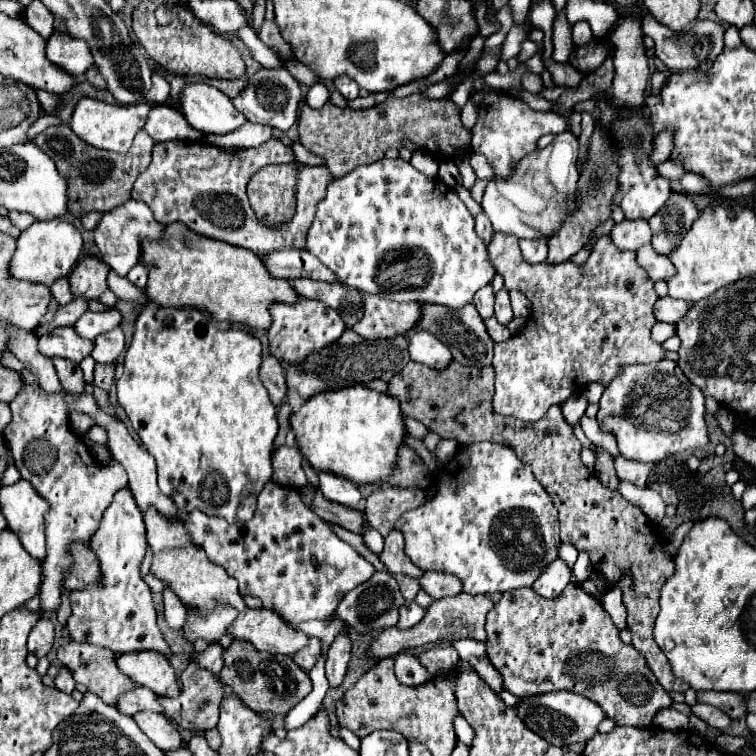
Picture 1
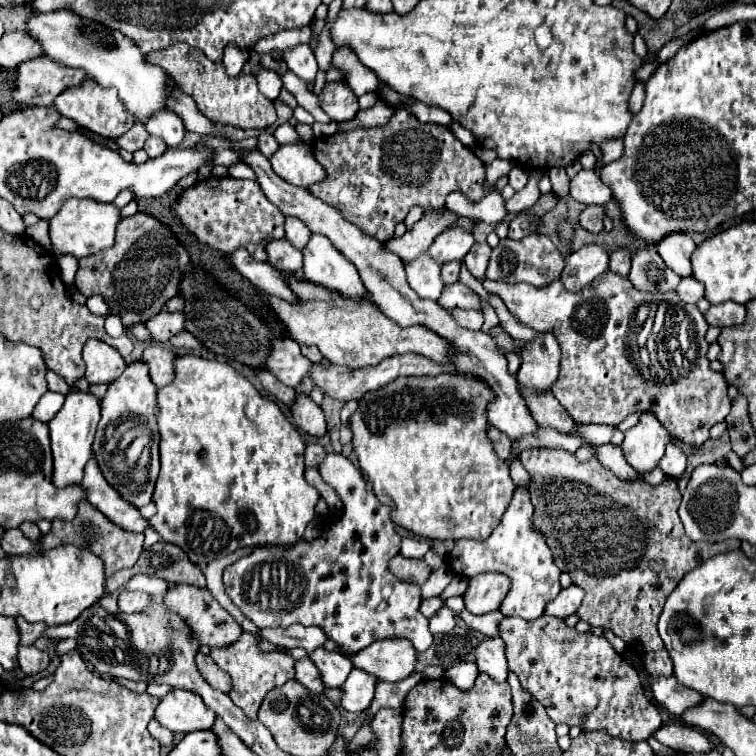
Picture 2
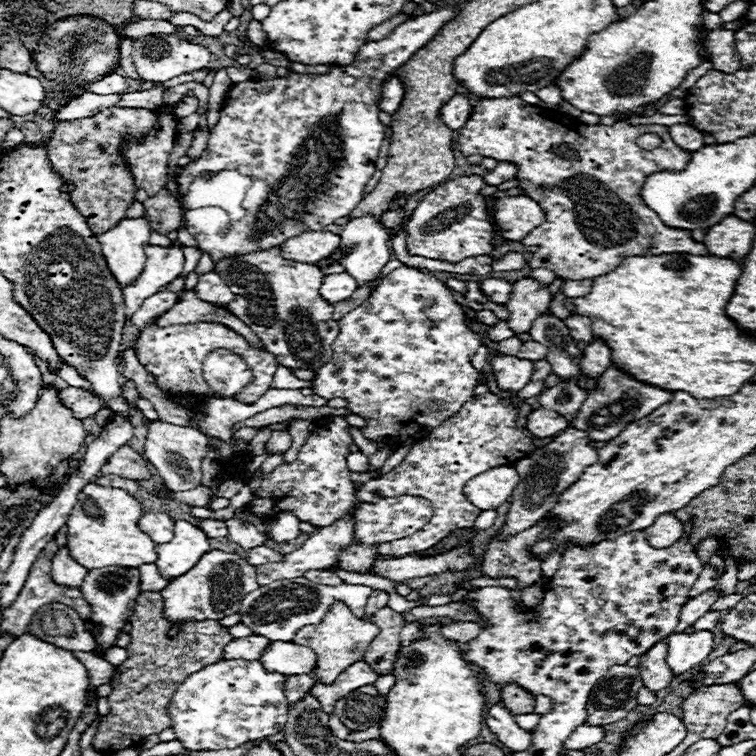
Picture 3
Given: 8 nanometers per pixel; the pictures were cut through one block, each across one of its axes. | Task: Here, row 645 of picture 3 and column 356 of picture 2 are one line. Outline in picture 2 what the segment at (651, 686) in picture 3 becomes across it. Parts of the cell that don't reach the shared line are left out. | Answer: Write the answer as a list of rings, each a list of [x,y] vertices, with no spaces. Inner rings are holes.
[[[404,638],[380,640],[364,648],[360,656],[352,656],[352,664],[374,674],[378,680],[398,682],[416,670],[416,650]]]

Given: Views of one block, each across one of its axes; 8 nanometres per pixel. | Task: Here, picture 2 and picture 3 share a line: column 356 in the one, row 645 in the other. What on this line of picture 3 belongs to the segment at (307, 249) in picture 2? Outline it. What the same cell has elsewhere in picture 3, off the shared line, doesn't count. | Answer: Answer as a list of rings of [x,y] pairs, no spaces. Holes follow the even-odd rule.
[[[272,642],[272,646],[264,652],[260,662],[268,666],[268,670],[276,670],[280,674],[312,674],[316,668],[316,652],[298,646],[294,642]]]

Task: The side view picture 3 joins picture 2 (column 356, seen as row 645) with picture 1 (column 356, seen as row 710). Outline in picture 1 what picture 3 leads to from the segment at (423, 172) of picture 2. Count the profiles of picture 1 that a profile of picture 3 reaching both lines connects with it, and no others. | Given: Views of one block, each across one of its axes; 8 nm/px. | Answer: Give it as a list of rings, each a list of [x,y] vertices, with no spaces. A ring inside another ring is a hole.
[[[420,92],[404,98],[388,98],[364,110],[338,108],[330,102],[314,110],[304,104],[298,120],[298,132],[304,148],[326,158],[326,166],[334,178],[346,176],[356,166],[382,160],[388,148],[402,150],[404,138],[410,138],[420,150],[428,150],[436,160],[444,162],[458,158],[462,148],[470,148],[472,138],[470,130],[466,130],[460,122],[460,108],[456,108],[450,98],[432,100]]]

